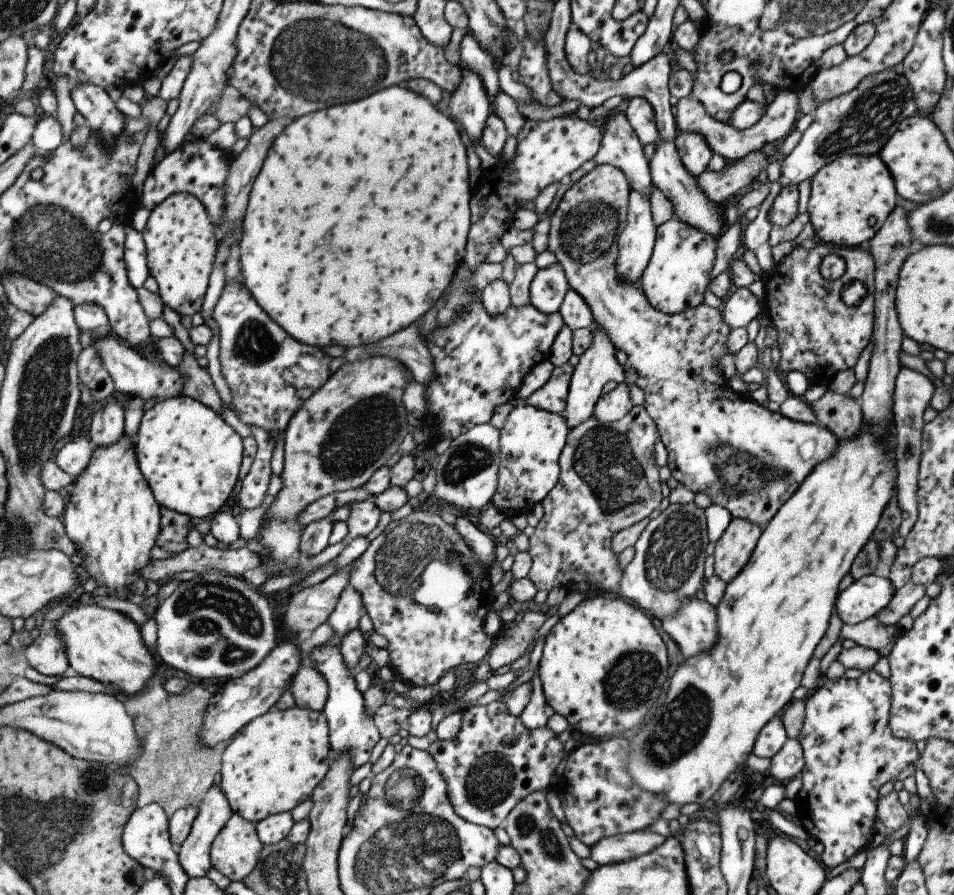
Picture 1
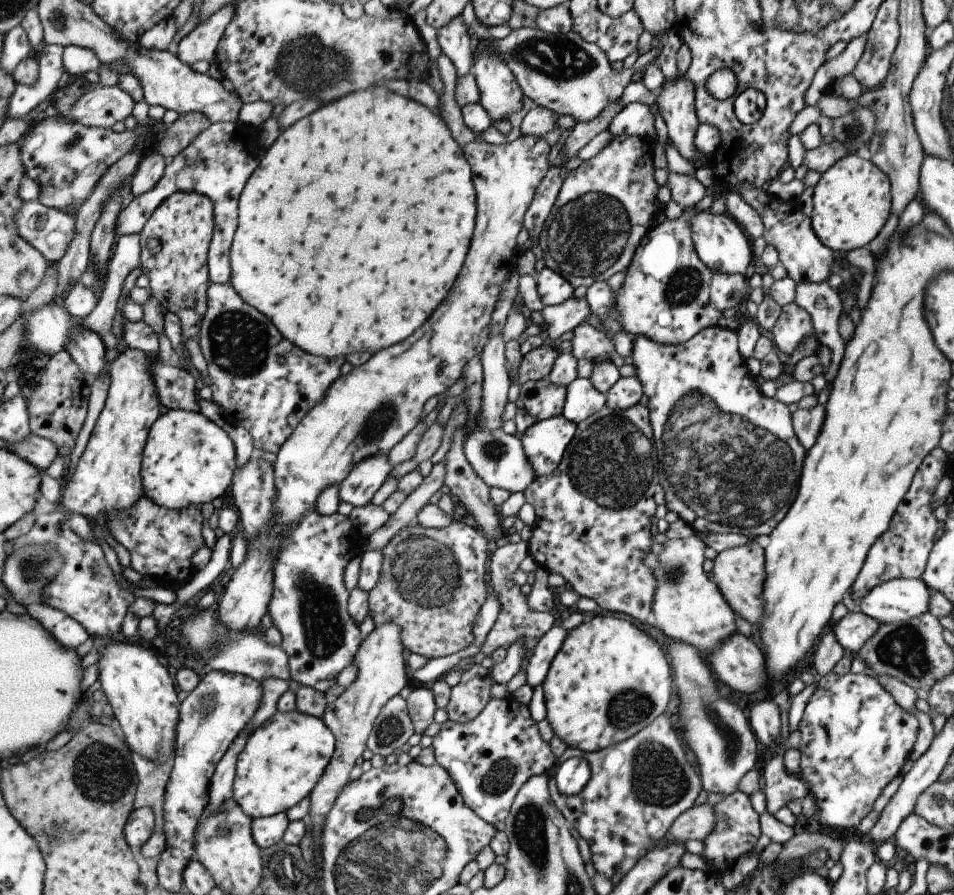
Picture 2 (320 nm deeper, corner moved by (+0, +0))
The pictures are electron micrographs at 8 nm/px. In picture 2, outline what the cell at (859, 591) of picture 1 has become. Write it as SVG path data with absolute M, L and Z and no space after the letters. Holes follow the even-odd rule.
M891 579L857 601L860 611L878 623L900 623L928 612L930 589L919 579Z

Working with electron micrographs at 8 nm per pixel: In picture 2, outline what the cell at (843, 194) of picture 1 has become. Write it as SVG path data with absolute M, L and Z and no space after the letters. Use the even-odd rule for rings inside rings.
M847 154L820 174L813 187L812 211L808 221L821 244L833 252L849 252L860 246L866 246L879 234L891 212L890 206L890 182L885 173L870 160L861 159L855 154Z

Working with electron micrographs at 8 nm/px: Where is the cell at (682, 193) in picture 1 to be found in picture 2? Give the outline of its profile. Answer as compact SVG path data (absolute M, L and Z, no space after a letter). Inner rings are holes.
M706 210L697 214L690 220L690 231L695 254L712 273L744 275L756 260L753 258L751 243L744 230L725 212L717 215Z

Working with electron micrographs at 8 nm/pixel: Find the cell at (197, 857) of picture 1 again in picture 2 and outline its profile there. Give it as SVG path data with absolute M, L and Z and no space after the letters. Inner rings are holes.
M248 723L248 726L232 740L232 744L225 751L223 758L216 764L215 774L213 774L211 783L209 783L210 812L221 807L220 804L232 796L232 782L234 779L236 758L245 746L247 737L253 729L254 727Z

